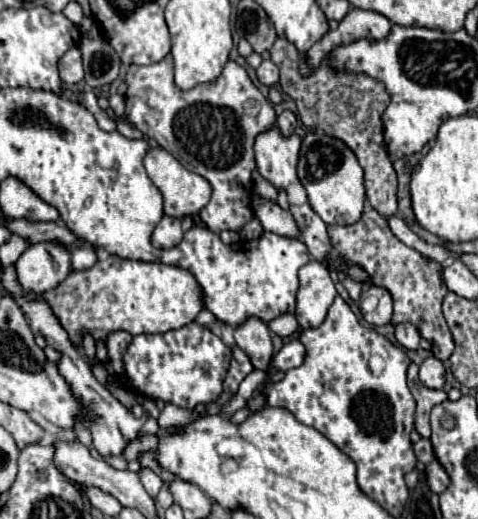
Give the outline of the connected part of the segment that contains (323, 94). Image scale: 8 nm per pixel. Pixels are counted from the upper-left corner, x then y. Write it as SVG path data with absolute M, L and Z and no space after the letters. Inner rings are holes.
M280 37L270 49L272 61L280 69L280 87L288 93L298 105L298 117L308 129L322 129L330 137L342 139L358 157L364 175L366 175L366 189L370 205L384 217L390 219L396 215L398 209L398 181L396 171L390 163L384 137L382 137L382 121L380 115L388 105L388 93L384 85L368 75L356 73L336 73L330 69L328 61L324 59L316 75L300 75L300 53L298 49Z

